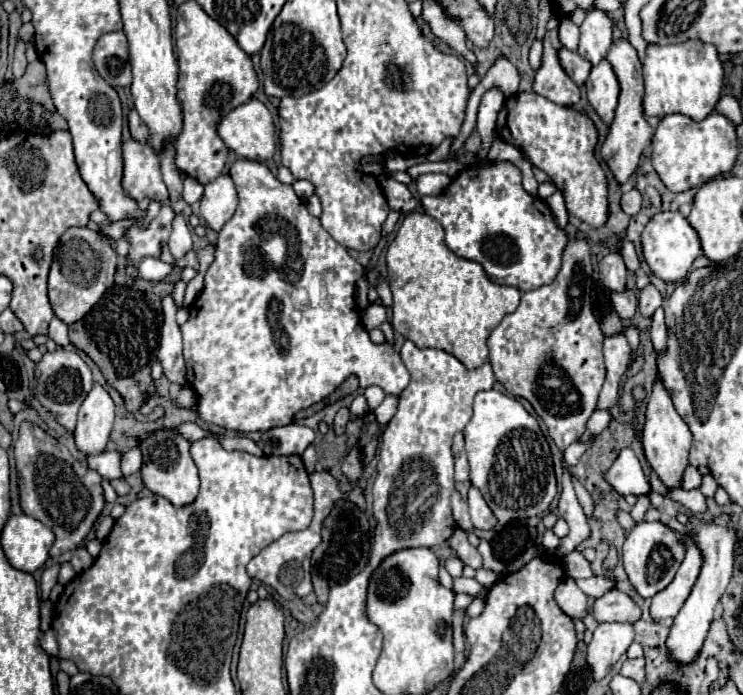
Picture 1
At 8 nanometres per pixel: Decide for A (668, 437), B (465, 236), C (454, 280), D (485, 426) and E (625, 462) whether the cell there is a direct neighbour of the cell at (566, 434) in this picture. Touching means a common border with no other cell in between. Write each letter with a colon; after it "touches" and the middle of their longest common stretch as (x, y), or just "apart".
A: apart
B: touches (557, 273)
C: touches (498, 324)
D: touches (510, 393)
E: apart

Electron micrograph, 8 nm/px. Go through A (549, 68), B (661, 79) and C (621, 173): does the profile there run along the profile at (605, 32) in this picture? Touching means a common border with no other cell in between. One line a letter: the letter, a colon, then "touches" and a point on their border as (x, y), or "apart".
A: apart
B: apart
C: touches (610, 48)

